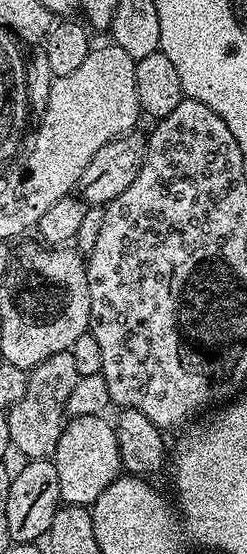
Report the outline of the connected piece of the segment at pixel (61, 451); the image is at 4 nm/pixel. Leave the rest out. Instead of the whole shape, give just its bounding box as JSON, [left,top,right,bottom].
[52,416,122,507]

